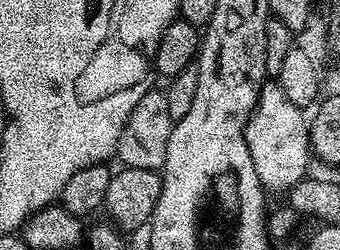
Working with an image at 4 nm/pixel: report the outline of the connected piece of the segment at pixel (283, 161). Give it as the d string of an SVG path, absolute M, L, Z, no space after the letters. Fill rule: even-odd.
M277 83L264 84L259 91L255 112L247 118L247 142L253 155L253 167L261 179L264 190L291 190L297 182L308 176L307 164L313 161L309 121L300 106L289 103L285 91Z

